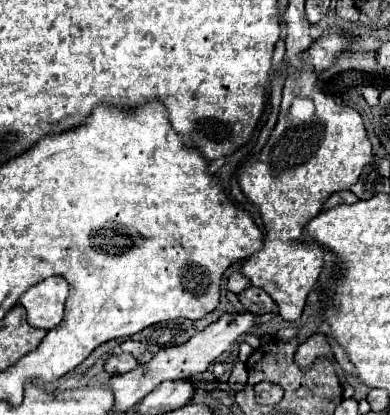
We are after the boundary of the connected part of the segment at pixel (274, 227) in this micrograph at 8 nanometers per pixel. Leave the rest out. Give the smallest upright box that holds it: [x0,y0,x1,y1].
[236,74,372,322]

